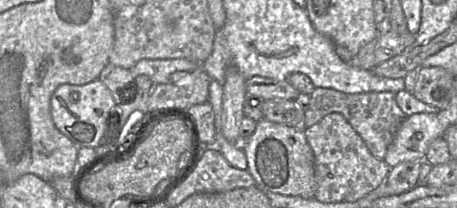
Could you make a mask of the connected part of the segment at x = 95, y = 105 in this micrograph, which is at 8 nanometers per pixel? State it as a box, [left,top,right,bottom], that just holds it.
[50,79,116,149]

